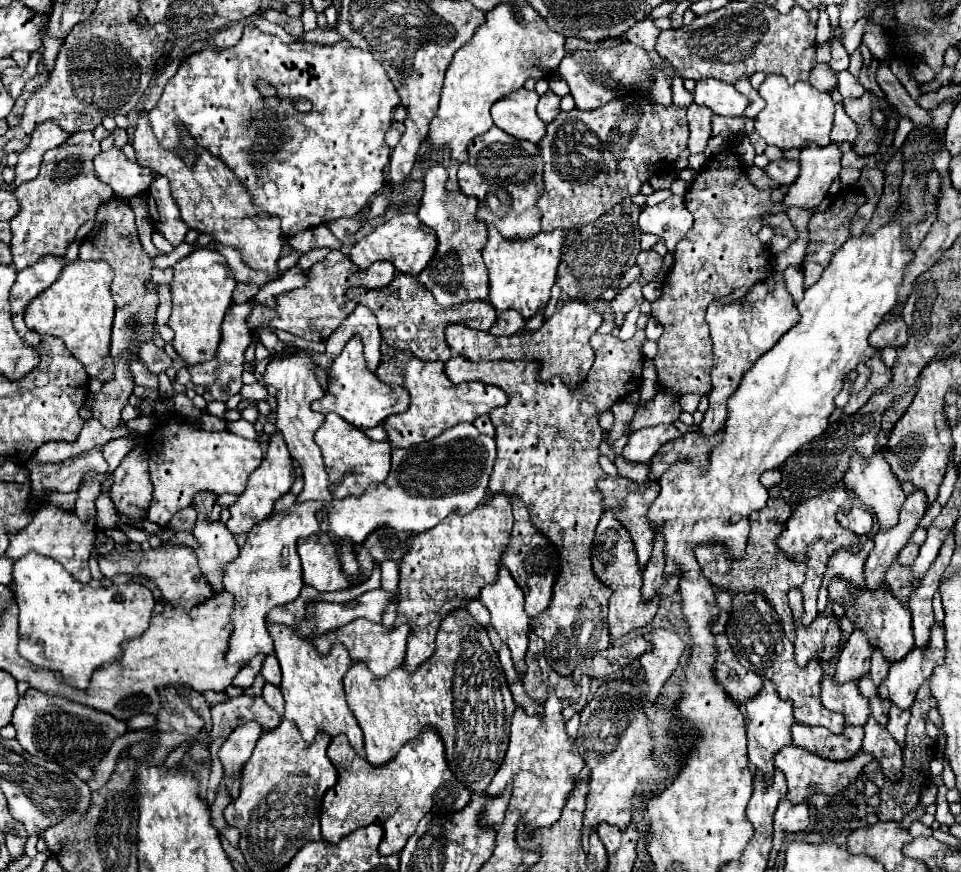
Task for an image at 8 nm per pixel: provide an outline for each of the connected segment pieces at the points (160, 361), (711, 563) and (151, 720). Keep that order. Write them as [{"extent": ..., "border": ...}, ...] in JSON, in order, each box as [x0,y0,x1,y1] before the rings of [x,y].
[{"extent":[137,342,173,374],"border":[[[143,342],[139,346],[139,354],[137,356],[147,366],[147,370],[151,374],[161,374],[161,372],[165,372],[173,364],[173,360],[165,354],[165,350],[157,348],[153,342]]]},{"extent":[695,498,807,640],"border":[[[769,498],[767,506],[763,510],[757,510],[751,514],[751,532],[749,532],[749,540],[747,540],[747,550],[745,556],[741,558],[731,558],[727,556],[727,548],[719,542],[709,542],[709,544],[699,544],[695,548],[695,556],[697,562],[701,566],[703,576],[715,586],[721,588],[725,592],[763,592],[767,594],[771,606],[775,608],[775,612],[781,618],[781,624],[785,628],[785,636],[789,640],[795,638],[795,626],[793,626],[793,616],[791,616],[791,608],[787,604],[787,590],[789,588],[799,588],[805,580],[805,572],[807,566],[789,558],[779,546],[777,546],[777,536],[781,534],[787,518],[791,516],[791,506],[783,502],[783,498]]]},{"extent":[126,714,157,731],"border":[[[138,714],[126,721],[128,730],[137,731],[156,724],[157,719],[151,714]]]}]

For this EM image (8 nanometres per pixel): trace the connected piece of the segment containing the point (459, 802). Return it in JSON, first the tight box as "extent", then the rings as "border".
{"extent":[321,726,471,854],"border":[[[431,726],[421,728],[415,740],[409,740],[387,764],[381,766],[373,766],[367,762],[367,758],[359,756],[343,734],[337,734],[331,740],[327,756],[339,772],[337,784],[325,792],[321,804],[321,834],[327,842],[341,840],[355,828],[371,824],[371,820],[383,820],[385,836],[381,852],[399,854],[411,832],[415,832],[421,816],[427,812],[457,812],[471,800],[469,788],[459,784],[451,772],[445,758],[443,740]]]}

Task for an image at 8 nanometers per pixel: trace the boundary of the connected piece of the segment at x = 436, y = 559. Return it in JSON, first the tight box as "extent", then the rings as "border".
{"extent":[395,494,513,670],"border":[[[493,494],[485,502],[481,502],[473,512],[459,514],[453,512],[441,524],[427,532],[411,534],[407,540],[407,552],[399,566],[399,598],[397,598],[397,620],[395,624],[409,624],[409,640],[407,640],[407,656],[405,668],[415,670],[423,660],[427,660],[435,650],[435,632],[439,628],[445,612],[451,612],[465,604],[465,600],[479,594],[483,584],[489,584],[497,576],[497,568],[501,564],[501,552],[507,546],[507,536],[513,528],[511,500],[507,494]]]}

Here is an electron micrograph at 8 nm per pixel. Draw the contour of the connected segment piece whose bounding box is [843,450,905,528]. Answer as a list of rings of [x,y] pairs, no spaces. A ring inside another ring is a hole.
[[[875,450],[873,456],[869,456],[869,458],[863,458],[859,452],[853,452],[849,468],[843,476],[843,482],[857,494],[857,498],[863,502],[863,506],[873,510],[881,528],[891,528],[891,526],[897,524],[899,504],[903,504],[905,492],[901,490],[901,484],[899,484],[897,476],[891,472],[891,466],[887,464],[883,452]]]

